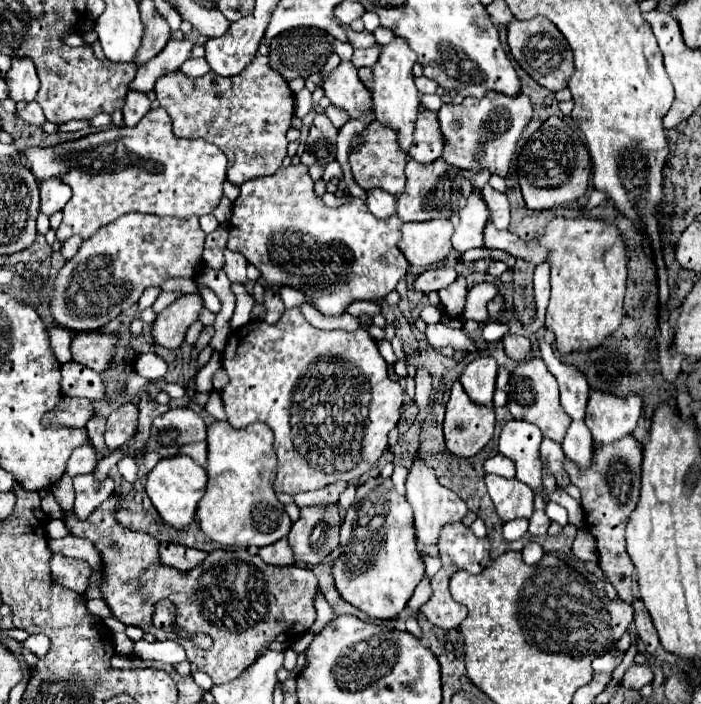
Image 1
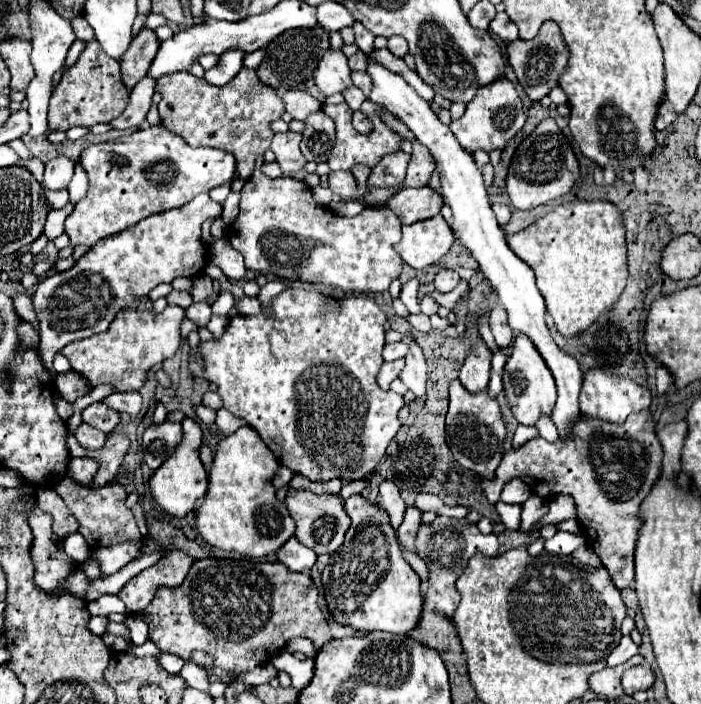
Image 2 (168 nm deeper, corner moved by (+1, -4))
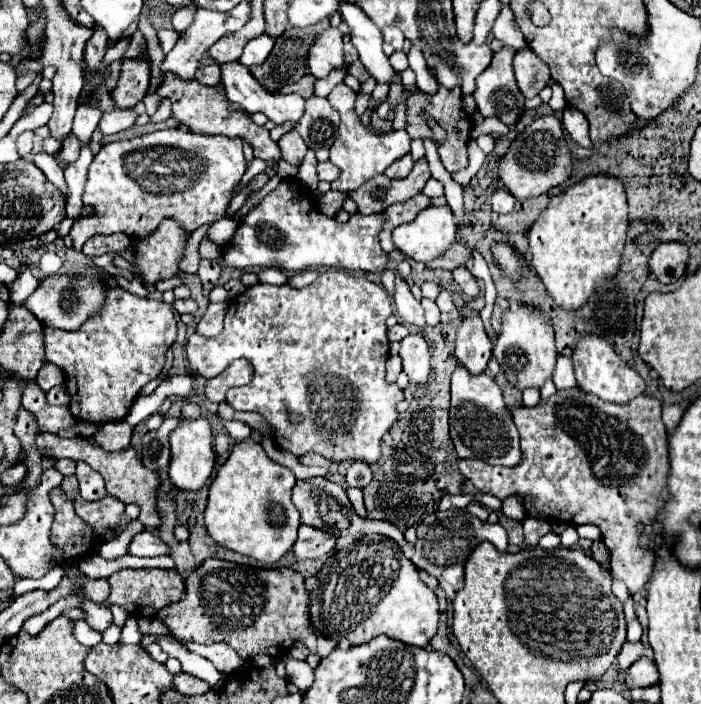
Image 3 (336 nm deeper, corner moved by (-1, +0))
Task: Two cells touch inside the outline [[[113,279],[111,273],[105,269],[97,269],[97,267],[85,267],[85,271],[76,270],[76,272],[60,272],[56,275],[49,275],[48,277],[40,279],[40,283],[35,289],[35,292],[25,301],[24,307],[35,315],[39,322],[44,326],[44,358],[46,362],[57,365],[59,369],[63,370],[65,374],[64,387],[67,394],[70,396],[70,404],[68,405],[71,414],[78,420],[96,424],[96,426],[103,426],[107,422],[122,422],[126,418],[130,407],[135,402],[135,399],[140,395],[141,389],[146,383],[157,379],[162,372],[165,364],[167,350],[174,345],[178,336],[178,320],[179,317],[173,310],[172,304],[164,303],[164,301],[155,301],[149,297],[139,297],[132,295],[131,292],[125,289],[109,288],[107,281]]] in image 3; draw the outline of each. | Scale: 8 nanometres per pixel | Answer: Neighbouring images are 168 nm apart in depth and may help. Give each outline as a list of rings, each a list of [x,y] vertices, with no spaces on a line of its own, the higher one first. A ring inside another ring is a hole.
[[[85,267],[85,271],[60,272],[40,279],[35,292],[25,301],[24,307],[35,315],[44,327],[63,331],[79,331],[89,319],[100,313],[107,299],[107,281],[113,279],[111,273],[97,267]]]
[[[108,288],[103,309],[79,331],[44,327],[44,358],[65,374],[71,414],[96,426],[122,422],[142,387],[162,372],[167,350],[178,336],[178,320],[172,304],[132,295],[122,288]]]

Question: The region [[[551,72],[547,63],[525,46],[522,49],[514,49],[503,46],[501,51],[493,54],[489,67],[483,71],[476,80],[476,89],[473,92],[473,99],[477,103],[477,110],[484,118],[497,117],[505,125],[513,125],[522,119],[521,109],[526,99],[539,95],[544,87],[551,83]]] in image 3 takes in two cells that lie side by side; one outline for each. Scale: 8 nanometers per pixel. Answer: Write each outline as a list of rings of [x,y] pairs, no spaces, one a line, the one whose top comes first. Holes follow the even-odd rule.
[[[503,46],[501,51],[493,54],[489,67],[483,71],[482,75],[476,80],[476,89],[473,92],[473,99],[477,103],[477,110],[484,118],[497,117],[505,125],[513,125],[522,119],[521,109],[525,105],[526,98],[519,90],[513,70],[513,58],[517,50]]]
[[[528,46],[517,50],[512,64],[516,83],[526,99],[539,95],[551,83],[551,72],[547,63]]]

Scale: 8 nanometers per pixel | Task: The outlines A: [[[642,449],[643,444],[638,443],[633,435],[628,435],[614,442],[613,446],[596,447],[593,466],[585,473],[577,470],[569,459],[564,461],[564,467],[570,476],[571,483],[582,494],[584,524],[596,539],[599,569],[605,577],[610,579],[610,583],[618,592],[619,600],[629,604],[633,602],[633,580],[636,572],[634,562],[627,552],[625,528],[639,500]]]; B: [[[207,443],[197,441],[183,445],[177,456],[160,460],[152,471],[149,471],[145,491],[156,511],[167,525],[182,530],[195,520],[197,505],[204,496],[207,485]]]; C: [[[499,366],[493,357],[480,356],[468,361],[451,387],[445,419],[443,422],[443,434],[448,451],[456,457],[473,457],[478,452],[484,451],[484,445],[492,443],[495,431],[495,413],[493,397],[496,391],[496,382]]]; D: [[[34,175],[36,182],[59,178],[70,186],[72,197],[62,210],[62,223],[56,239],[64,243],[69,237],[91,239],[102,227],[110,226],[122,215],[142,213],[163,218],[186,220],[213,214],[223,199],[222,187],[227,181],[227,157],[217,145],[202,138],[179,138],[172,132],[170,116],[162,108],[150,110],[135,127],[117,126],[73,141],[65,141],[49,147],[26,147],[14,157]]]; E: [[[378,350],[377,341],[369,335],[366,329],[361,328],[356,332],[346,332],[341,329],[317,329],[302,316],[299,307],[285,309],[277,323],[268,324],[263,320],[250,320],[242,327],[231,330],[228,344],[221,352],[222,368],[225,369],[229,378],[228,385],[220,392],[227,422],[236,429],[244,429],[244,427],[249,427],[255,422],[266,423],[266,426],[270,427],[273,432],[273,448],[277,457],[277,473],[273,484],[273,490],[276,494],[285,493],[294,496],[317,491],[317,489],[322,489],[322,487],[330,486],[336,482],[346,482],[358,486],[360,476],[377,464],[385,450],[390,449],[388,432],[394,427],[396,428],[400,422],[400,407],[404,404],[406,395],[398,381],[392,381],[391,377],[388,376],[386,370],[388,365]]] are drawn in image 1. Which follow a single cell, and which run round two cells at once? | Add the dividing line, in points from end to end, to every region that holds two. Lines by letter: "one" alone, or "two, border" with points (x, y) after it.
A: one
B: two, border (177, 456), (189, 456), (204, 468)
C: two, border (459, 379), (463, 391), (474, 402), (478, 405), (492, 407)
D: one
E: one

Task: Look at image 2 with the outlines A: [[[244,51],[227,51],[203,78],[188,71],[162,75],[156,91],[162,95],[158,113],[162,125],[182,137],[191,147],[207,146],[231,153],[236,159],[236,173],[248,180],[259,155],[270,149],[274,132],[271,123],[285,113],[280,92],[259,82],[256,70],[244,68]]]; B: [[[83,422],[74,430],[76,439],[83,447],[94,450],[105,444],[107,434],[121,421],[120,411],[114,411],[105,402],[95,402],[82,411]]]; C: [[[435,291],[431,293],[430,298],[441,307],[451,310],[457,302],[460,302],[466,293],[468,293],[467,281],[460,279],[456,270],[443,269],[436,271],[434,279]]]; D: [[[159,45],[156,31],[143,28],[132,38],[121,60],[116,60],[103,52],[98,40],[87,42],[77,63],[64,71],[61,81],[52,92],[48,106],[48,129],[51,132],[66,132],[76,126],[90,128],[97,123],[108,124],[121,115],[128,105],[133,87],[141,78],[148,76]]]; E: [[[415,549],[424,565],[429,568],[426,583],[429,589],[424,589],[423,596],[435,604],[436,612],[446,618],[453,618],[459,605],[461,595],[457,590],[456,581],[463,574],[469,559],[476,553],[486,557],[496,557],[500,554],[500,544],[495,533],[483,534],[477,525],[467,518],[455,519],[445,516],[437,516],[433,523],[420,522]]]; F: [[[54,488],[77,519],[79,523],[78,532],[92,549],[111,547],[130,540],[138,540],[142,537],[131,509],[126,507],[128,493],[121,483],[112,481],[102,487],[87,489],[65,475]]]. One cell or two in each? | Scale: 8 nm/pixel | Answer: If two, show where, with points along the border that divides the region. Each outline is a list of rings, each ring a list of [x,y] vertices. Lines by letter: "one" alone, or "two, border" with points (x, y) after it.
A: two, border (243, 68), (222, 85), (210, 84), (204, 78)
B: two, border (83, 422), (97, 426), (106, 434)
C: two, border (460, 279), (457, 285), (447, 292), (435, 290)
D: two, border (119, 60), (120, 80), (129, 92)
E: one
F: one

